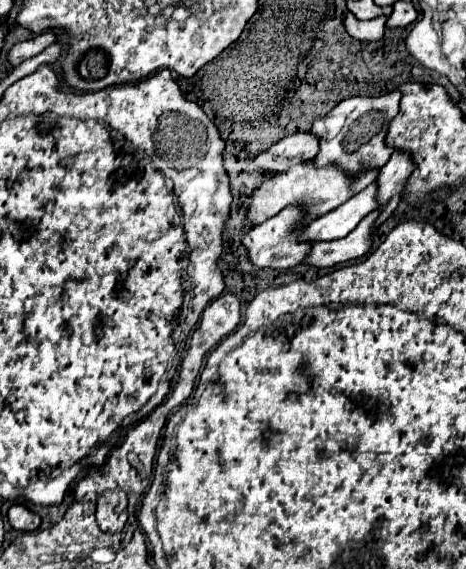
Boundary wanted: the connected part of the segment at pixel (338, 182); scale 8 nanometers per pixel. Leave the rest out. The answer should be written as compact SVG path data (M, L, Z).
M299 163L297 167L291 167L289 171L265 171L267 179L253 191L253 201L247 209L247 229L253 229L257 225L261 225L263 221L271 219L273 215L277 215L283 207L289 205L297 205L303 207L303 225L315 221L317 217L333 211L335 207L339 207L341 203L345 203L349 197L353 197L355 193L363 191L367 185L375 183L377 177L377 169L371 171L363 171L357 177L349 179L339 167L329 165L329 167L313 167L309 163Z

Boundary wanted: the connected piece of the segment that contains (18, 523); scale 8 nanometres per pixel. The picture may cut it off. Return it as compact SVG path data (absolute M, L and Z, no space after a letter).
M21 503L11 505L7 517L9 517L9 523L13 525L13 529L17 529L17 531L35 531L41 523L39 515Z

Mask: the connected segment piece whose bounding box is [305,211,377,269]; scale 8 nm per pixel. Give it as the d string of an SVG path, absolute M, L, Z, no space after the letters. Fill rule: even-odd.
M371 211L347 237L325 243L313 243L309 255L305 257L305 263L317 269L327 269L365 255L371 247L369 231L373 229L375 219L377 219L377 211Z

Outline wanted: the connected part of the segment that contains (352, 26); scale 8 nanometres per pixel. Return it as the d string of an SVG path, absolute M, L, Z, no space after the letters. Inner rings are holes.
M347 13L345 17L345 31L357 41L379 41L385 33L385 17L375 17L369 21L361 21Z

